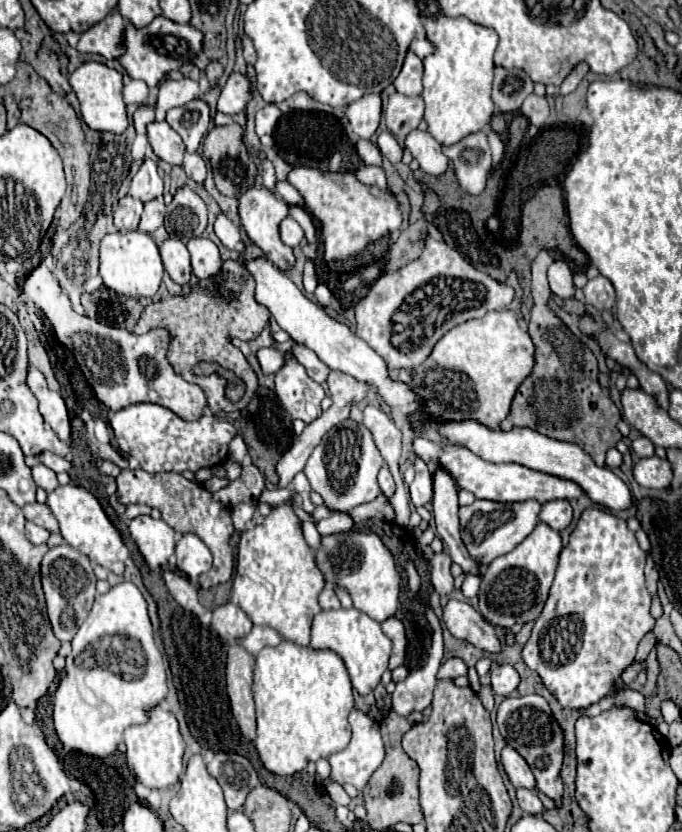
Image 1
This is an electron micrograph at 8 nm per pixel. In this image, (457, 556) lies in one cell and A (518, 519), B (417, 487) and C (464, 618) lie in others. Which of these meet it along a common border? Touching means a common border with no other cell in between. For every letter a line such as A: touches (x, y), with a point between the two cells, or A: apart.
A: touches (464, 544)
B: touches (432, 488)
C: apart

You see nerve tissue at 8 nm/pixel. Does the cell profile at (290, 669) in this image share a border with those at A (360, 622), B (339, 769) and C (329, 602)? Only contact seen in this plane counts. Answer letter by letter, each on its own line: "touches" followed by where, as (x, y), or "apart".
A: touches (341, 660)
B: touches (350, 734)
C: apart

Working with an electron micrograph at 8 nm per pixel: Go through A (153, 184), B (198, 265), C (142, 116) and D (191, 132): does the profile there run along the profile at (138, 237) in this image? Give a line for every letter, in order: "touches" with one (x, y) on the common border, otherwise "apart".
A: apart
B: apart
C: apart
D: apart

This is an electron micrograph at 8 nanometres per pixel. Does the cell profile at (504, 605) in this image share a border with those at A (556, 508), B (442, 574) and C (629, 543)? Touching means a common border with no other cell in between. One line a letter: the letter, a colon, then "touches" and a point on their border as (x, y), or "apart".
A: touches (549, 526)
B: apart
C: touches (551, 584)

